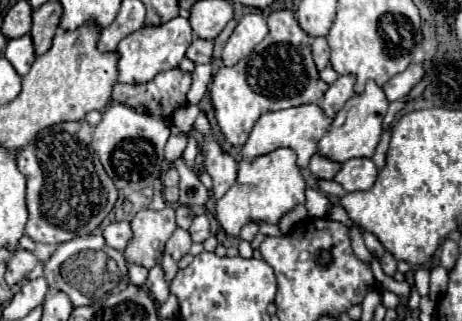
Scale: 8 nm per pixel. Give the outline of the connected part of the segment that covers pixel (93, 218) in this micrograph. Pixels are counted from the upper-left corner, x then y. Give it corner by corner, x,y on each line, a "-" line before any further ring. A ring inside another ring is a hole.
86,121
58,123
40,131
36,139
16,155
18,169
26,177
26,235
34,243
58,245
80,235
90,235
112,211
118,189
106,175
90,141
92,127

